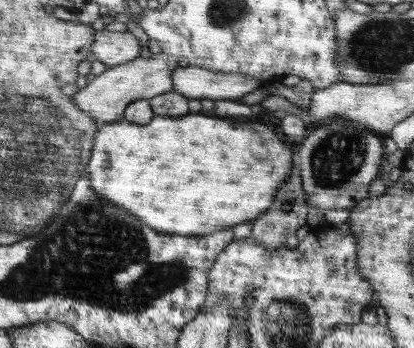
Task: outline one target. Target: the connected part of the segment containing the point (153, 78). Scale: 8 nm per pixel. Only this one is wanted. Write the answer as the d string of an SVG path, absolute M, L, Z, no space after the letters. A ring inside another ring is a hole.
M166 53L155 54L149 58L137 57L135 60L109 67L94 78L89 77L87 86L73 95L72 100L77 108L96 120L99 128L103 128L106 124L123 120L124 111L129 103L139 99L151 99L175 90L172 72L177 67L178 61Z

